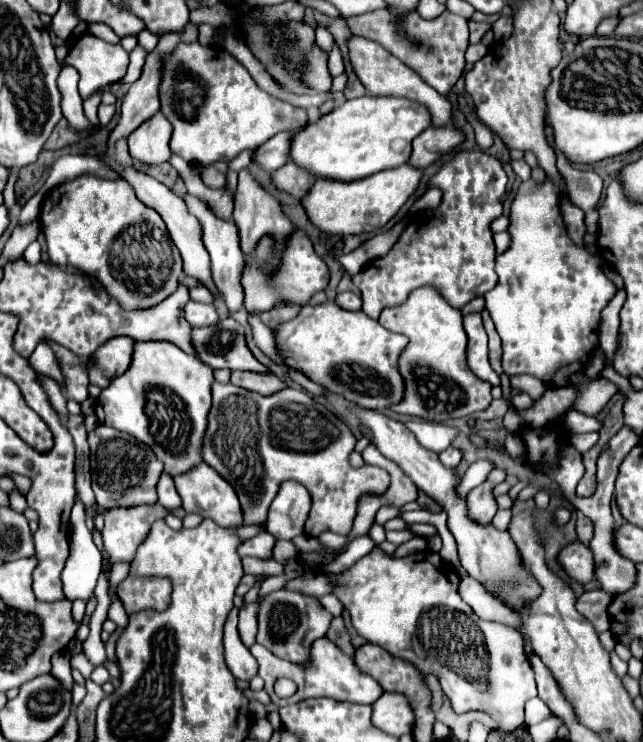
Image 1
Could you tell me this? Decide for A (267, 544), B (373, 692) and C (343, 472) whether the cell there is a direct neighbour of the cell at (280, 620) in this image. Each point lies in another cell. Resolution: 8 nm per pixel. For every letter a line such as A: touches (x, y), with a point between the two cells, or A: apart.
A: apart
B: touches (289, 660)
C: apart

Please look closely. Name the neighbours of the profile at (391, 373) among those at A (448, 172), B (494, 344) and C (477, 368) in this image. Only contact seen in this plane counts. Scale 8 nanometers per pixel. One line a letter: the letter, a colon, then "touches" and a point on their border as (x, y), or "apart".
A: touches (367, 315)
B: apart
C: apart

